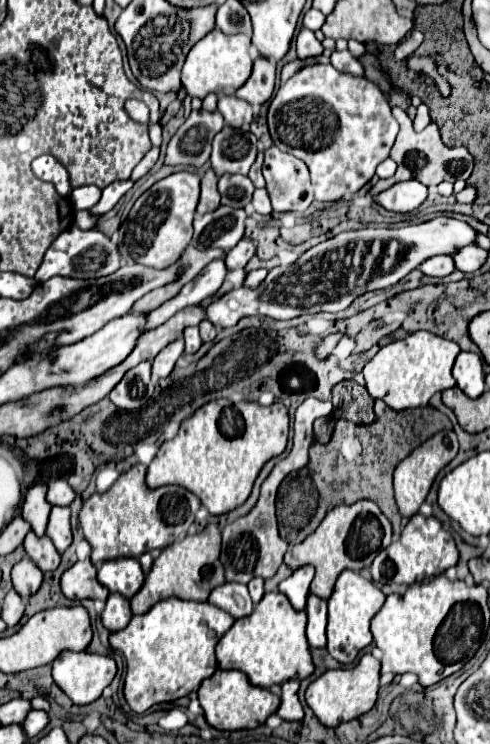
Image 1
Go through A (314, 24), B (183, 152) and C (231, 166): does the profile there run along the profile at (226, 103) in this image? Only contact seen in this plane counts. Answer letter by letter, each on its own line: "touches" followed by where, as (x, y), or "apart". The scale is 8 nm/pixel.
A: apart
B: touches (222, 117)
C: touches (236, 126)

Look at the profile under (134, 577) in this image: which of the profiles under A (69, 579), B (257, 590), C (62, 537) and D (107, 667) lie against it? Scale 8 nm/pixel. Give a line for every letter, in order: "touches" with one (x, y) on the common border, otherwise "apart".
A: touches (101, 583)
B: apart
C: apart
D: apart

